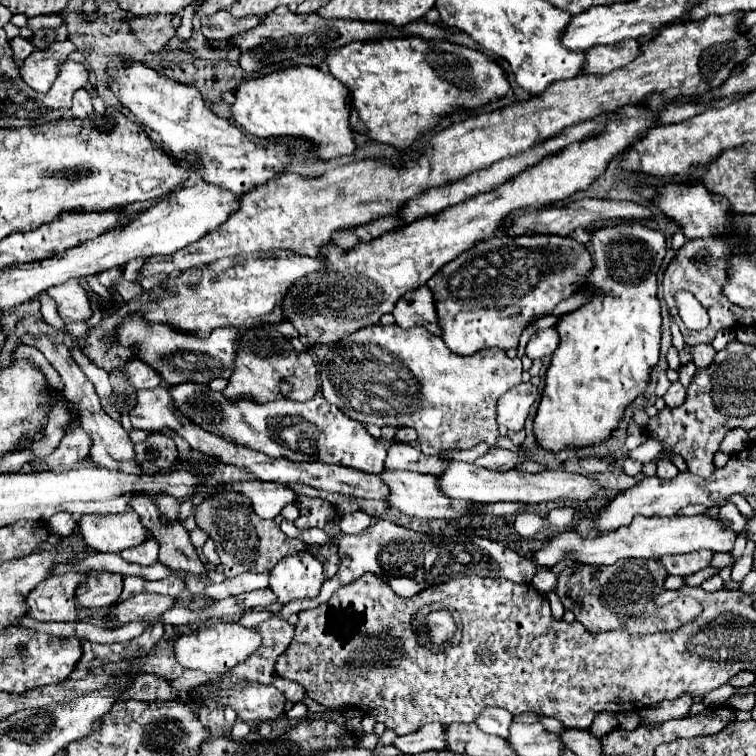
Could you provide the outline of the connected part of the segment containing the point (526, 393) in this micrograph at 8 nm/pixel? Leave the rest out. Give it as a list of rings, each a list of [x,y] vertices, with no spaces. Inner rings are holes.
[[[531,382],[519,384],[505,392],[497,402],[497,424],[509,430],[521,430],[533,402],[537,400],[537,394],[539,390]]]

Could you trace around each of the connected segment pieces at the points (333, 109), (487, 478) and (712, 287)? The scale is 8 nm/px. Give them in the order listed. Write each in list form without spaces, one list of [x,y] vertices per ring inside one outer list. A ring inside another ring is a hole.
[[[295,65],[287,70],[267,74],[263,78],[241,82],[231,106],[235,122],[255,138],[303,138],[311,144],[311,152],[317,160],[335,160],[355,152],[355,136],[349,126],[351,114],[351,94],[347,86],[335,80],[329,72],[323,72],[315,66]]]
[[[451,462],[449,468],[439,476],[439,486],[441,490],[451,496],[451,498],[469,498],[475,502],[549,502],[549,500],[573,500],[575,504],[583,504],[595,494],[601,492],[599,484],[587,476],[581,474],[571,474],[563,470],[545,470],[537,474],[529,474],[523,470],[507,470],[507,472],[497,472],[497,470],[487,470],[475,464],[465,464],[465,462]]]
[[[703,238],[703,240],[687,240],[683,244],[683,248],[679,248],[677,256],[671,260],[671,264],[665,270],[663,276],[663,298],[667,302],[667,308],[673,316],[673,320],[677,320],[677,312],[675,312],[675,302],[673,302],[673,294],[677,290],[689,290],[707,310],[711,322],[707,326],[707,338],[703,338],[703,342],[711,342],[715,338],[715,334],[719,330],[737,330],[737,326],[745,326],[745,324],[753,324],[751,320],[751,310],[743,310],[735,304],[731,304],[725,296],[723,296],[723,284],[727,280],[727,268],[729,268],[729,258],[727,254],[731,254],[731,242],[727,242],[727,238]]]

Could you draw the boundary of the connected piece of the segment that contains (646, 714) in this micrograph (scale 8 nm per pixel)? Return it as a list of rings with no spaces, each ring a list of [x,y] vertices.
[[[683,694],[677,700],[663,700],[655,706],[649,706],[643,710],[643,724],[657,724],[657,722],[667,722],[673,718],[683,718],[689,714],[693,704],[693,698],[689,694]]]

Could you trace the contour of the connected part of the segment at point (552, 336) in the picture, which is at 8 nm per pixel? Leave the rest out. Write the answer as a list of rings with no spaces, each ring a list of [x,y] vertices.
[[[553,328],[537,330],[537,332],[529,338],[525,354],[527,354],[531,360],[535,360],[535,358],[551,356],[557,346],[559,346],[559,334],[557,334]]]

